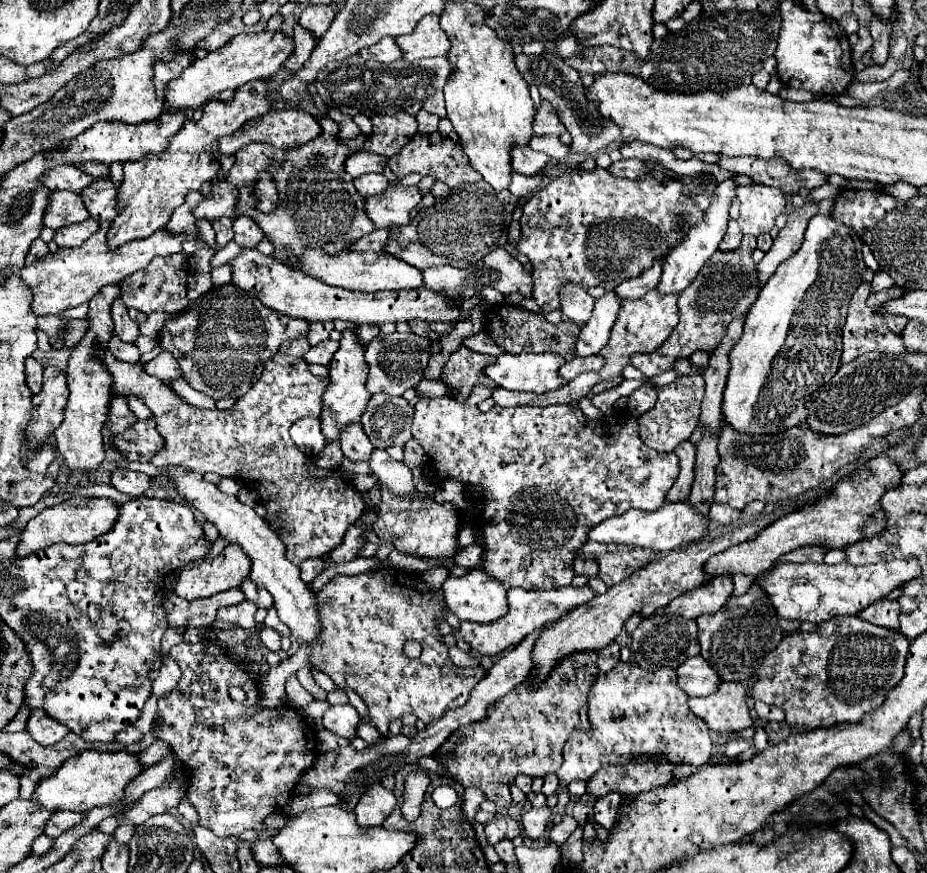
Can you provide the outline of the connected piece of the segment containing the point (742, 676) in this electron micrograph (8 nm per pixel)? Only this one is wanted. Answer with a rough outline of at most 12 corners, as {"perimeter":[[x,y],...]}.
{"perimeter":[[755,583],[697,617],[701,655],[745,681],[783,639]]}

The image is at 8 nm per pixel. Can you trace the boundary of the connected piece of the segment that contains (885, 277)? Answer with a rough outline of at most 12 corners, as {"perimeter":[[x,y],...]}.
{"perimeter":[[878,269],[871,282],[871,293],[894,285],[892,277]]}

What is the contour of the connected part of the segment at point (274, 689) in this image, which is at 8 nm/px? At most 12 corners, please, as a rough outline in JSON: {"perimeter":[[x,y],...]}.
{"perimeter":[[306,644],[291,659],[271,667],[259,685],[261,707],[281,707],[285,681],[301,667],[311,669]]}

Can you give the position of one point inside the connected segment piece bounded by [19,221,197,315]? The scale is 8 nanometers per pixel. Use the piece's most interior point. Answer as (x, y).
(65, 279)

